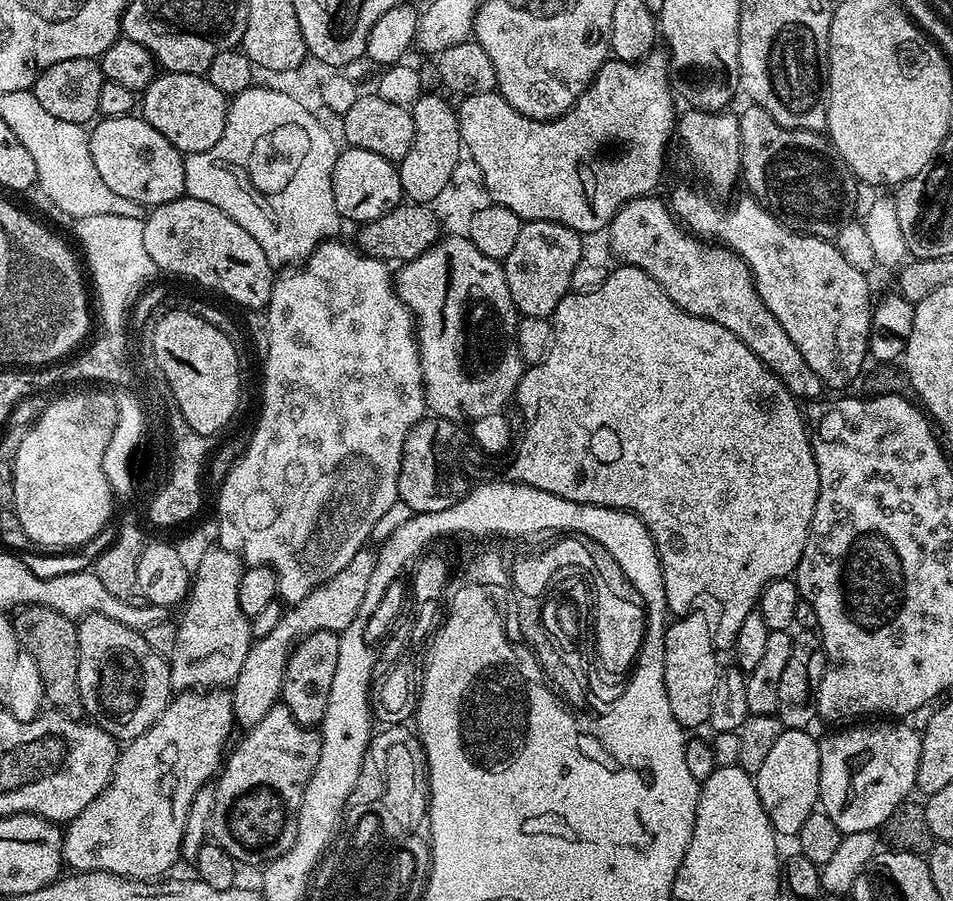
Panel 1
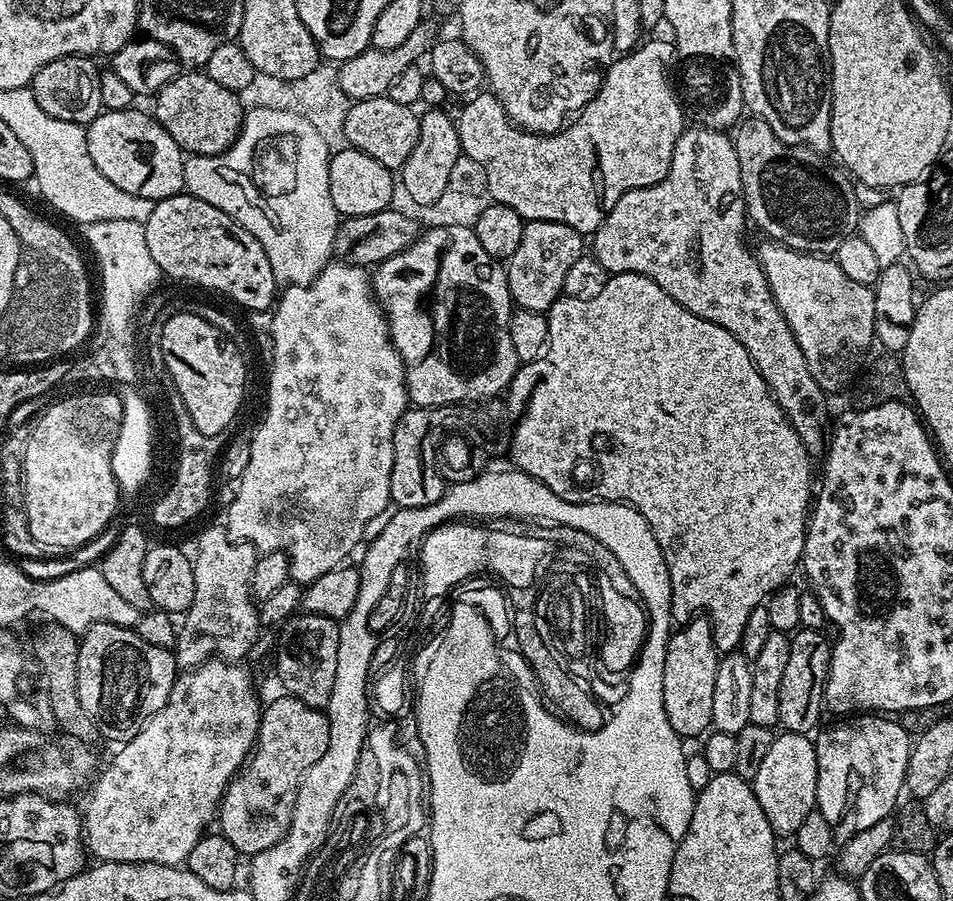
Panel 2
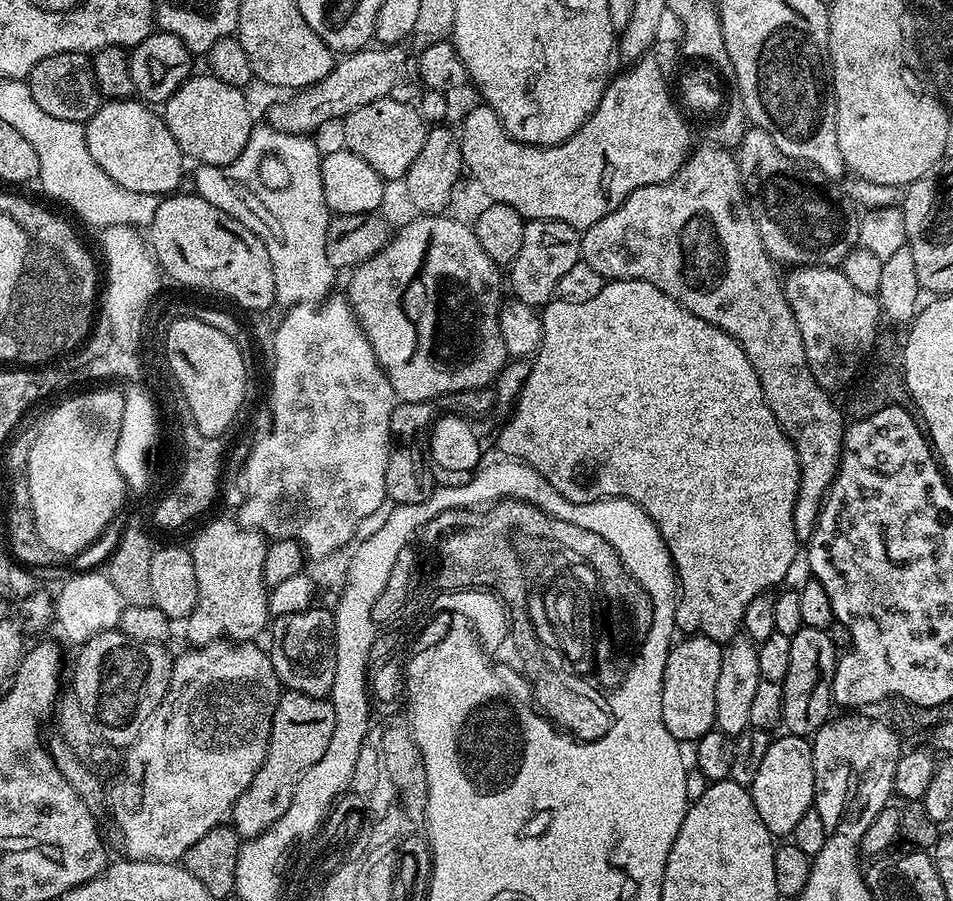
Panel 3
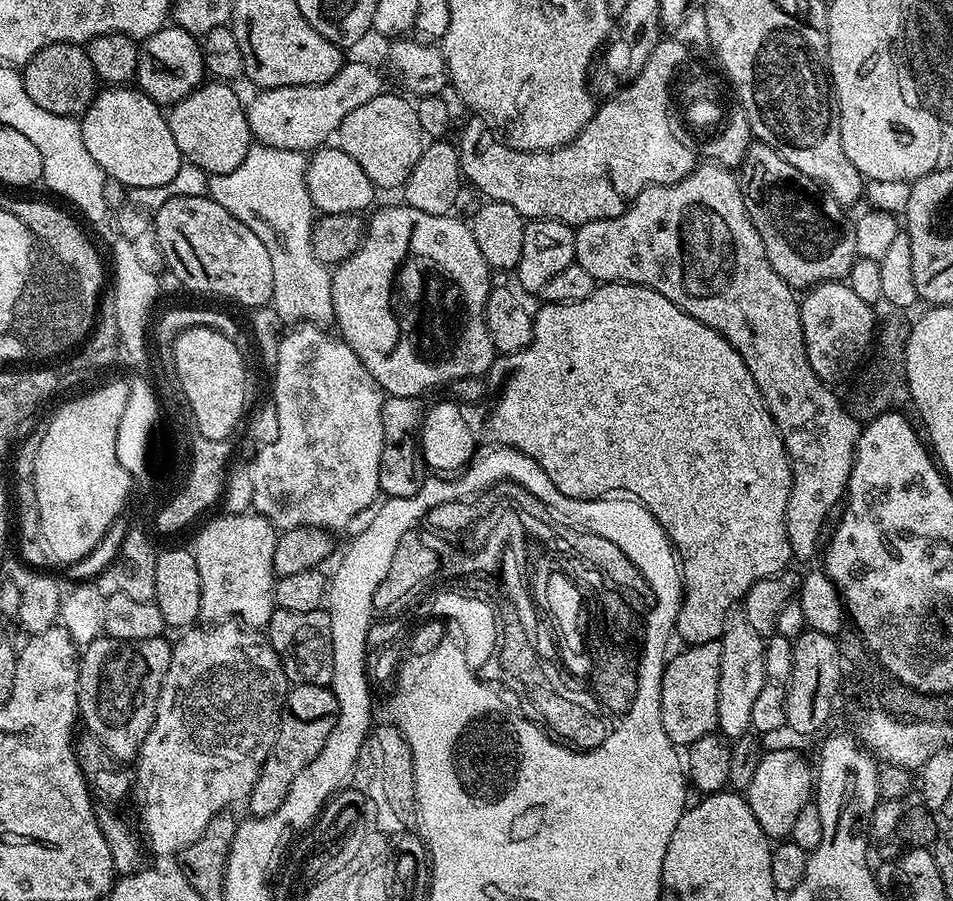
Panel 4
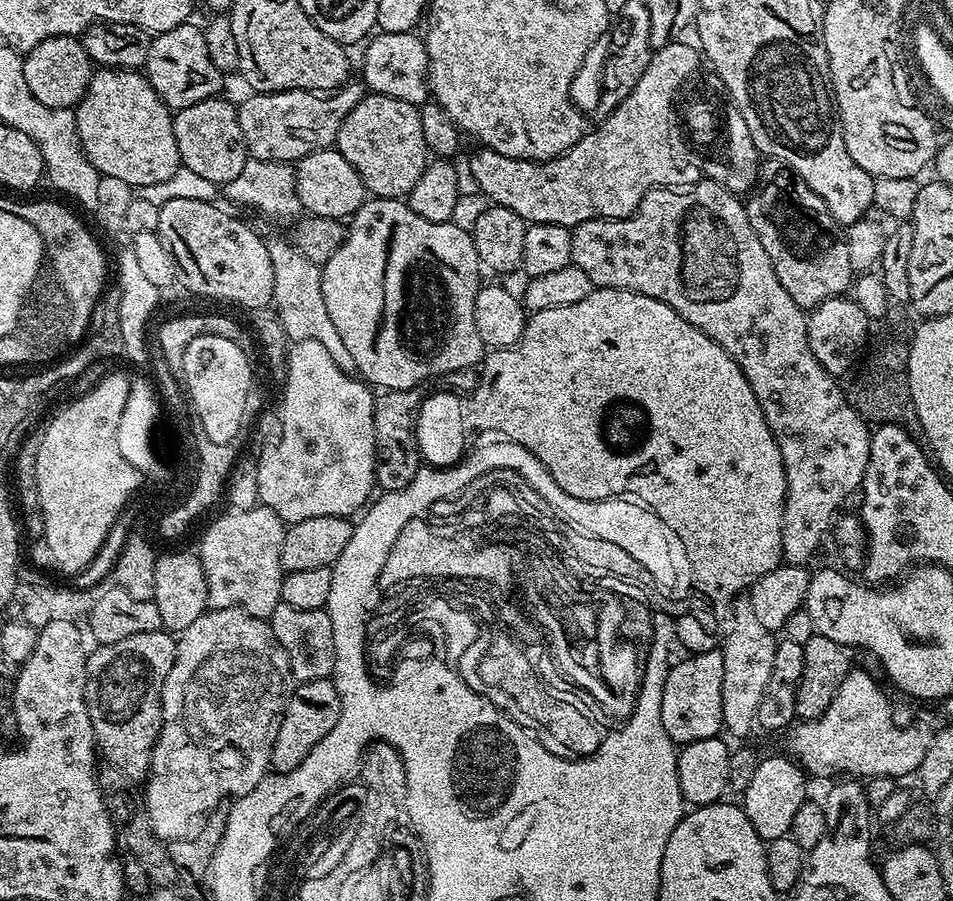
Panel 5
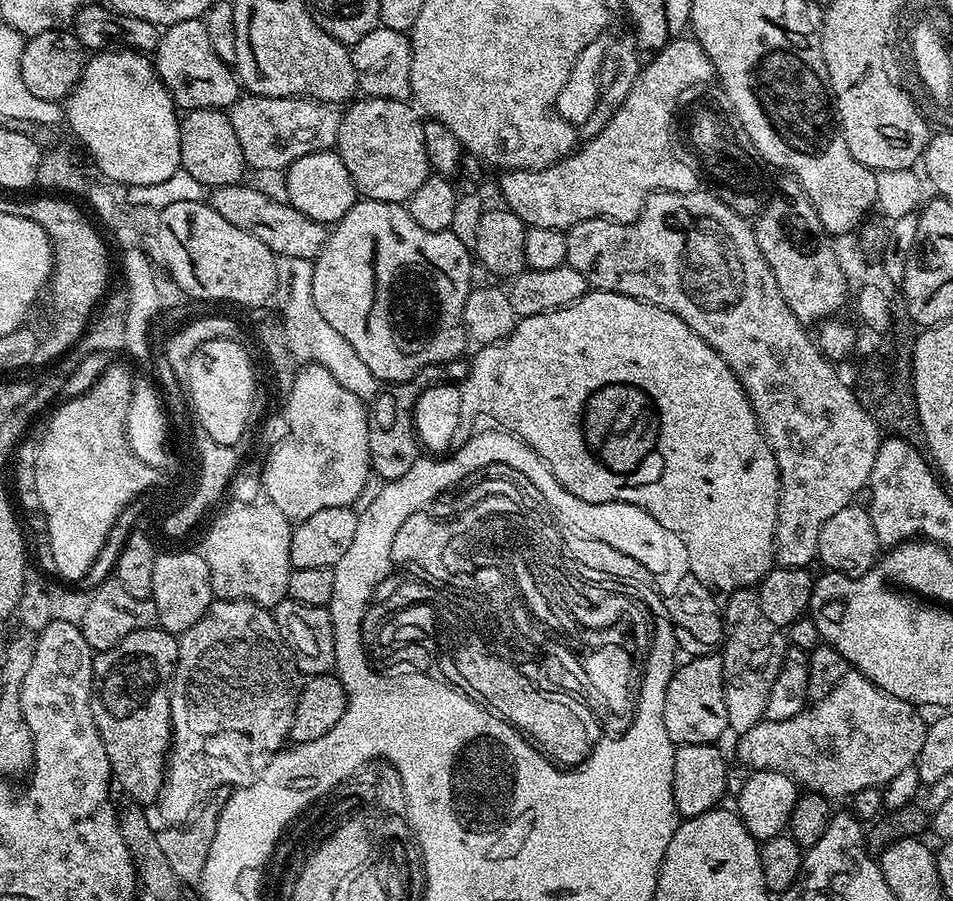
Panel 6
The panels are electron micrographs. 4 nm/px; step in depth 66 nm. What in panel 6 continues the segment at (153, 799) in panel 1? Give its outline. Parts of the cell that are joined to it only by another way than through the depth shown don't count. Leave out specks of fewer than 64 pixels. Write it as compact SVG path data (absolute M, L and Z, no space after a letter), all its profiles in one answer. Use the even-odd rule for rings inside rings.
M213 599L212 604L206 610L206 614L202 614L202 618L198 618L198 622L194 622L194 626L190 626L190 630L186 630L179 637L176 669L172 671L168 689L174 739L168 754L164 785L160 787L158 797L158 809L160 808L160 816L164 819L164 822L172 826L183 825L189 819L188 811L191 808L198 807L211 792L216 792L219 788L226 787L227 784L232 784L231 786L253 784L258 778L258 774L262 774L262 770L266 770L266 766L275 761L276 753L285 747L286 741L289 739L288 731L294 722L294 710L296 709L296 703L300 697L300 689L302 687L302 677L298 666L294 662L292 653L278 630L275 615L269 609L263 608L261 604L255 604L252 600Z

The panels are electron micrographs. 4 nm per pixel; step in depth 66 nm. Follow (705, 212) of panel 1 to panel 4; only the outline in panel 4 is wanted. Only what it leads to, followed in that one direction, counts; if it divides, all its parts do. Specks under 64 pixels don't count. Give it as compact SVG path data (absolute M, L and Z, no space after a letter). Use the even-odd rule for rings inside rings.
M825 280L823 284L817 284L803 293L800 317L806 354L814 374L818 374L823 384L837 386L861 367L878 328L878 316L872 311L873 305L862 302L862 298L858 298L846 282L839 280Z

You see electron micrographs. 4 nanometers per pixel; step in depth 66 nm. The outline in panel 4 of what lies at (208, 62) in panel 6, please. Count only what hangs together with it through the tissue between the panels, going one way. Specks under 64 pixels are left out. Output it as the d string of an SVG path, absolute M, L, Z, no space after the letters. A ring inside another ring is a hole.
M165 26L159 28L152 36L140 44L140 57L138 58L138 70L136 71L135 83L140 91L146 93L155 104L171 106L186 98L195 88L205 83L206 73L204 70L204 50L201 41L191 36L185 28Z

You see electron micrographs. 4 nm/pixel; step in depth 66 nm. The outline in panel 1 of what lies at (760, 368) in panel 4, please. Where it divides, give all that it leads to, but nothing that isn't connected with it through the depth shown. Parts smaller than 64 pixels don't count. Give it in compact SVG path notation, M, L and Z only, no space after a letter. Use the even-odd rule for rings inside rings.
M697 108L681 111L678 116L678 136L684 139L684 148L688 151L697 174L709 184L707 187L713 193L728 192L738 184L742 138L740 137L740 117L735 111L703 112ZM656 194L639 196L626 202L616 211L616 217L606 229L606 235L608 235L608 244L612 247L613 254L620 259L617 261L621 265L629 264L650 274L650 278L654 278L654 282L658 282L658 286L662 286L662 290L670 294L674 303L682 306L682 310L698 318L718 322L718 326L726 326L726 330L733 332L742 342L746 342L746 346L750 346L750 350L754 350L756 357L788 387L792 396L805 398L804 396L816 396L819 392L823 393L825 387L818 378L818 374L810 370L806 358L802 358L802 353L798 351L798 346L790 342L790 334L782 330L782 322L778 322L778 318L774 318L770 310L766 310L766 302L762 302L756 289L756 279L752 277L752 272L746 266L744 259L726 247L713 246L689 232L673 216L671 207L665 201L663 204L658 197L659 195Z

